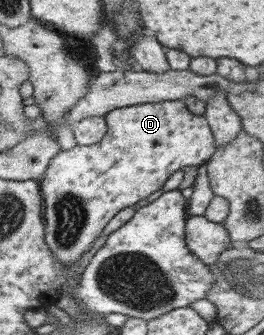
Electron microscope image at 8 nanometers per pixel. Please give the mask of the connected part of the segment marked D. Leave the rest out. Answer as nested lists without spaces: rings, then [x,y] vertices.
[[[183,100],[159,101],[154,103],[143,103],[123,108],[116,108],[115,110],[106,112],[103,116],[105,123],[105,133],[97,142],[87,146],[73,146],[69,150],[57,152],[53,158],[49,159],[49,164],[43,172],[43,178],[39,180],[39,185],[42,186],[43,195],[43,220],[46,220],[46,243],[52,250],[54,257],[65,267],[65,270],[71,270],[71,267],[78,261],[81,253],[84,253],[94,242],[96,236],[103,230],[103,227],[111,221],[117,212],[126,207],[133,207],[137,202],[143,200],[153,194],[155,190],[163,187],[165,181],[175,172],[184,167],[201,167],[209,160],[211,154],[215,150],[215,140],[211,135],[210,128],[203,116],[195,116],[185,109]]]

